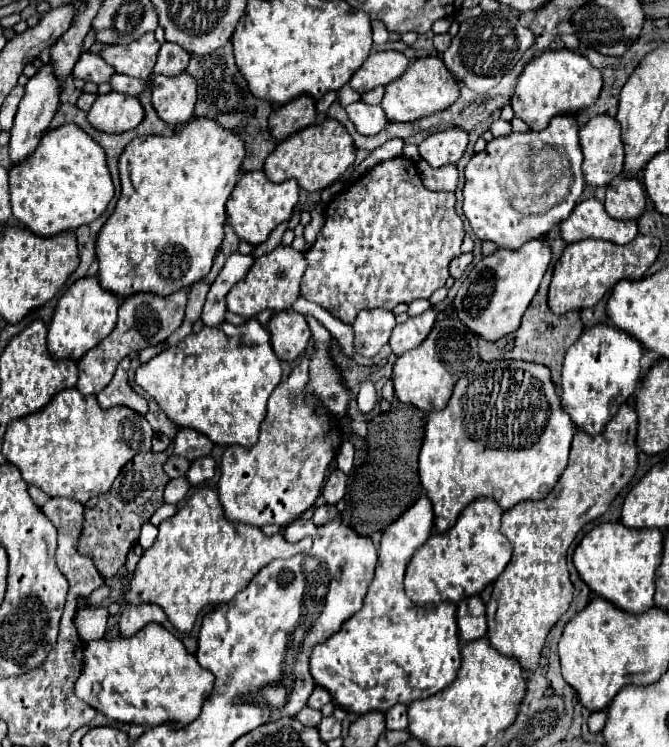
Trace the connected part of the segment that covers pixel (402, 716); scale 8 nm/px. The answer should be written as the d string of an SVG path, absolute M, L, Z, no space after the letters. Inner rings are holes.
M403 704L399 706L391 706L387 712L385 712L385 724L387 724L387 730L407 730L407 708Z

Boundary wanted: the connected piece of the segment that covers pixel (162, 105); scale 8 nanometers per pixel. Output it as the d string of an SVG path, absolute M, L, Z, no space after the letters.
M189 74L181 78L155 76L151 82L153 108L157 116L169 126L187 124L193 116L193 106L197 100L197 82Z

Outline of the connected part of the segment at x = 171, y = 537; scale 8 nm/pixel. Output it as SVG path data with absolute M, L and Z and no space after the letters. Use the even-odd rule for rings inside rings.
M203 488L197 494L193 494L187 500L187 504L183 508L179 508L179 512L173 518L167 518L159 524L159 534L157 534L153 546L143 552L133 576L129 578L127 596L123 596L123 600L133 606L157 604L159 608L163 608L163 612L167 614L167 618L175 630L191 632L191 628L197 620L197 614L205 606L229 602L239 590L243 590L247 586L247 582L251 582L251 578L263 566L267 566L273 560L283 560L283 558L293 557L293 554L307 552L312 543L311 537L305 537L298 543L290 544L283 536L265 536L261 532L261 528L243 526L243 524L225 520L217 492L213 488Z

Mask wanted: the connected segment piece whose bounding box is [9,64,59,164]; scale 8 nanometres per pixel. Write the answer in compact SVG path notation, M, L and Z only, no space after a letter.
M43 66L25 86L25 96L19 104L17 116L15 116L15 124L11 130L11 140L9 140L9 158L13 164L21 164L23 160L27 160L35 148L39 146L41 136L47 132L51 118L55 116L55 110L59 106L59 94L55 94L55 82L51 82L51 66Z

